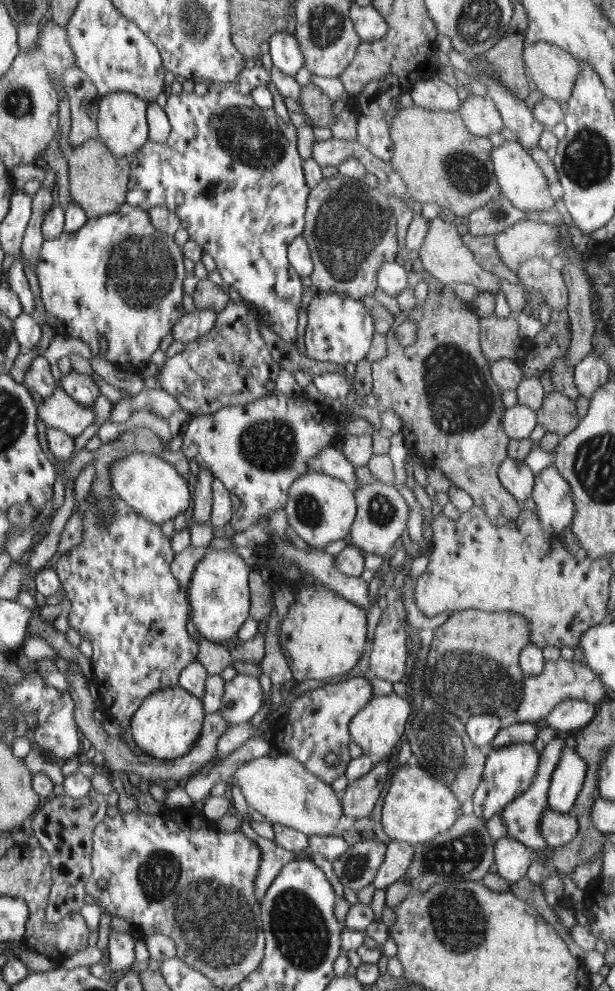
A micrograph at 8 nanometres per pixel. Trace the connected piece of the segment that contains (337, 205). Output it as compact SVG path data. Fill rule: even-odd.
M338 173L322 180L308 198L305 228L301 236L309 246L313 260L312 284L321 292L362 299L372 296L378 287L377 272L384 262L402 259L398 246L398 214L390 206L390 194L374 189L362 178Z

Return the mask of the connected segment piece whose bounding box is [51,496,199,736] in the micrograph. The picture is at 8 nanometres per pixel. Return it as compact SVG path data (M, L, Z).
M118 496L112 498L109 503L109 514L113 515L109 516L109 521L105 521L99 509L98 499L87 500L85 502L82 509L84 533L84 536L82 536L82 544L71 548L64 555L55 558L51 567L57 571L57 575L62 581L62 588L72 605L68 615L69 626L77 630L82 639L89 640L92 643L93 655L91 661L93 664L93 675L91 682L96 685L95 689L98 690L99 697L103 702L102 710L107 716L116 720L117 724L119 724L123 730L124 736L124 734L130 730L130 718L133 718L133 714L137 712L147 696L150 696L155 690L178 685L182 670L184 670L185 666L189 665L192 660L196 658L196 654L199 653L199 642L192 640L192 636L190 636L188 630L186 630L188 612L190 612L192 607L188 604L189 594L186 594L186 592L180 588L180 583L177 581L177 578L172 576L172 558L174 558L174 552L172 552L172 548L170 548L170 540L162 534L162 525L150 522L150 519L138 514L132 506L124 502Z

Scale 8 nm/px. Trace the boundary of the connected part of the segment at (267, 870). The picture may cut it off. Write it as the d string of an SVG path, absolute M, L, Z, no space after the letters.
M243 822L239 830L244 833L250 840L257 842L261 849L261 864L257 876L256 897L261 902L264 895L268 892L269 887L273 885L273 881L281 873L287 862L298 859L297 853L287 851L275 841L270 841L264 837L260 837L248 822Z

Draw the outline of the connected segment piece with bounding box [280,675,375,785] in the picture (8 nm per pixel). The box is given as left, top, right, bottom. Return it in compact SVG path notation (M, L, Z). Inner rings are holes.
M369 675L352 677L338 684L327 682L322 688L306 691L305 695L299 694L294 703L283 709L284 716L280 718L282 720L280 722L282 724L280 752L286 757L297 758L298 762L312 771L318 779L332 785L332 780L346 774L350 764L348 744L352 736L348 734L348 722L352 721L354 716L374 698L371 681L372 676L369 681ZM326 748L340 752L338 762L334 766L328 766L324 762L324 758L330 754L326 752Z

